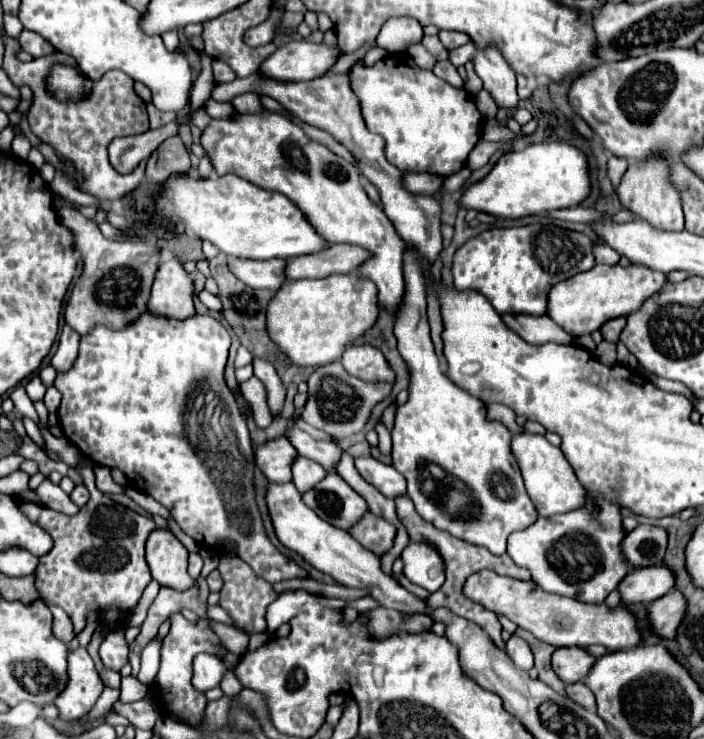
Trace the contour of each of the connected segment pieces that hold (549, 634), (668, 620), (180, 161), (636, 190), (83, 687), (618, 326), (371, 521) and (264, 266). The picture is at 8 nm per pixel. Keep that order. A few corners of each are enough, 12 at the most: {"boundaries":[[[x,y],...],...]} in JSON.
{"boundaries":[[[480,570],[462,594],[552,646],[640,642],[624,606]],[[668,592],[646,606],[654,636],[674,640],[684,596]],[[166,140],[148,158],[146,178],[158,186],[170,174],[188,172],[180,140]],[[670,162],[630,164],[620,204],[658,230],[684,228]],[[86,648],[68,654],[56,696],[60,720],[78,720],[104,684]],[[614,318],[600,328],[604,340],[618,342],[626,318]],[[372,512],[350,534],[380,556],[392,546],[396,528]],[[230,258],[228,270],[252,288],[284,284],[284,260]]]}

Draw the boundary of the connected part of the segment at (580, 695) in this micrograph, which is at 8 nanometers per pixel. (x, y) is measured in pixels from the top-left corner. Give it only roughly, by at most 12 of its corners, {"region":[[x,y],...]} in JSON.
{"region":[[582,682],[568,684],[566,696],[596,712],[594,694]]}

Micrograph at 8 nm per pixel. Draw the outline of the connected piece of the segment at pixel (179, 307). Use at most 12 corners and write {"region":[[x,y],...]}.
{"region":[[176,258],[156,272],[148,312],[174,320],[196,314],[192,280]]}

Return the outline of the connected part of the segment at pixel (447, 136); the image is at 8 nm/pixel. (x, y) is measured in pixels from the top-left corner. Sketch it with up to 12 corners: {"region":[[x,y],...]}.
{"region":[[408,54],[348,70],[402,172],[452,176],[480,112]]}

